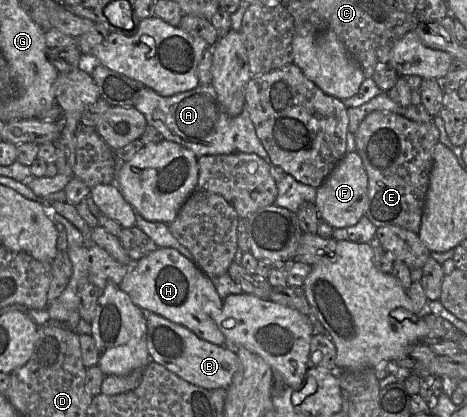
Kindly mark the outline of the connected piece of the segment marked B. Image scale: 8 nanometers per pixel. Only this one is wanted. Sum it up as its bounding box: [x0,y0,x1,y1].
[144,312,240,390]

